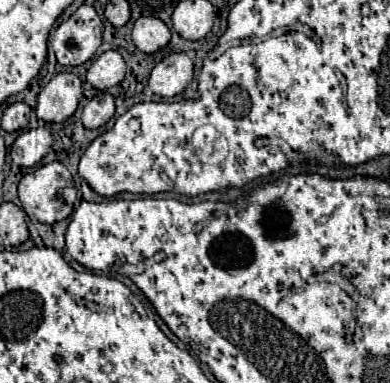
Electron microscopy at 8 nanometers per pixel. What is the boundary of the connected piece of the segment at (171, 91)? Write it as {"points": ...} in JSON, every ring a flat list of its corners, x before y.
{"points":[[171,53,149,75,149,89,159,97,175,97,193,79,193,61,185,53]]}

